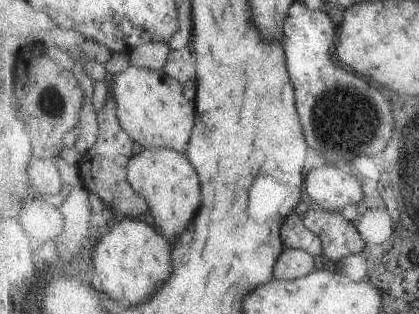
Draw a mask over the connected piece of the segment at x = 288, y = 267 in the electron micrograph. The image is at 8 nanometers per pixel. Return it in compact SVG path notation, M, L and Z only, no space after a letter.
M286 248L276 265L276 278L280 280L295 280L313 273L315 255L307 250Z

